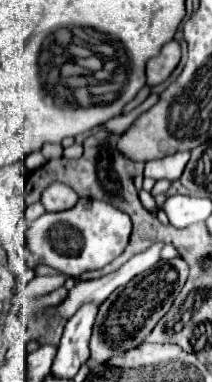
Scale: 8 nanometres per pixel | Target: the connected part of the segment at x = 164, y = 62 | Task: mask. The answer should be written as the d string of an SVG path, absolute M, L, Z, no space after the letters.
M170 40L168 44L164 44L164 48L158 56L148 60L146 84L148 86L162 84L172 74L172 70L178 66L178 62L180 62L180 44L176 40Z

